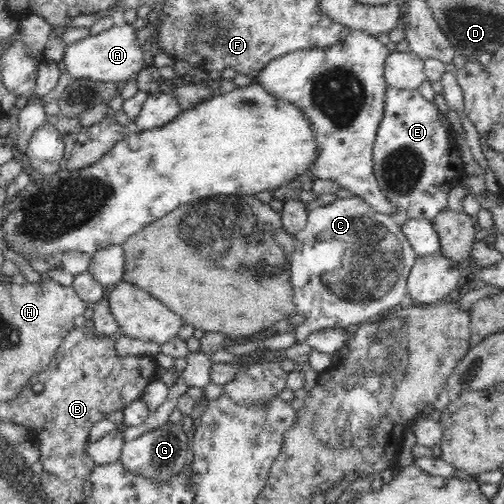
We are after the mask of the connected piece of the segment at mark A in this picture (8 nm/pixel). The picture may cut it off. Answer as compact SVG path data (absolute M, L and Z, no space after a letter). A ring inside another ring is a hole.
M127 22L123 26L113 26L96 36L90 34L84 40L66 45L64 60L66 71L73 78L90 78L106 84L128 81L145 68L146 54L142 42L138 40L136 28Z

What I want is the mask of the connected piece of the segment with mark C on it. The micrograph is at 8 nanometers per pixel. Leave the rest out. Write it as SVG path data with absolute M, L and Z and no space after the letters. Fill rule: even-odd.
M358 196L330 198L309 211L306 226L295 235L298 244L292 258L291 281L295 288L296 312L304 316L304 321L296 327L298 345L306 343L308 336L320 329L344 328L352 331L361 323L381 319L399 308L407 293L408 275L418 256L394 217L375 213Z

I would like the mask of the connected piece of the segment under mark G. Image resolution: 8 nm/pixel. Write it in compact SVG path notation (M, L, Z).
M165 423L143 433L139 437L126 441L121 450L120 461L129 469L156 480L164 480L179 473L186 463L190 463L190 435L182 429L182 424Z

